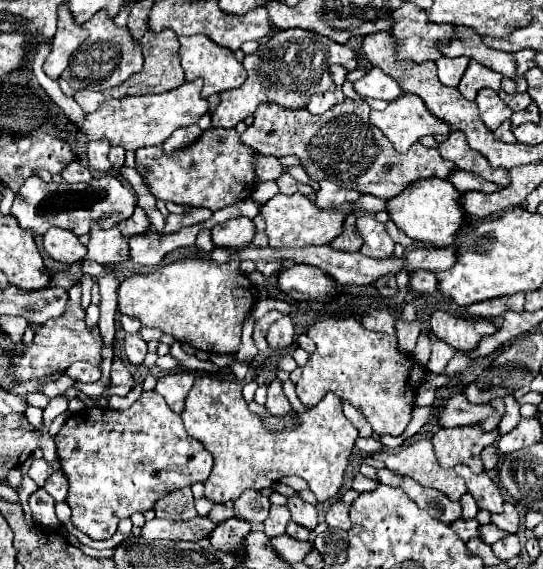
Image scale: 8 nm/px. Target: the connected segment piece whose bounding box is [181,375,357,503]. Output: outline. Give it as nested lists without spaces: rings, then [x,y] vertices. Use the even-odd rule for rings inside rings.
[[[197,377],[181,413],[185,429],[199,439],[213,455],[215,467],[205,481],[205,497],[215,503],[235,501],[245,489],[265,489],[285,475],[303,477],[319,503],[337,495],[343,473],[353,451],[357,431],[341,409],[341,399],[327,393],[315,407],[297,415],[297,425],[283,431],[269,431],[259,415],[253,415],[241,395],[241,383],[215,377]]]

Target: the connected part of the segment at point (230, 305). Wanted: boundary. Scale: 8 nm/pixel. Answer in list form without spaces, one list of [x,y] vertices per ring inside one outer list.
[[[181,259],[149,273],[135,273],[121,281],[117,289],[117,305],[119,311],[137,317],[145,327],[155,327],[181,343],[189,343],[195,349],[207,353],[237,353],[241,343],[241,325],[249,317],[251,307],[257,301],[255,285],[239,273],[239,263],[229,261],[225,265],[217,265],[211,259]]]

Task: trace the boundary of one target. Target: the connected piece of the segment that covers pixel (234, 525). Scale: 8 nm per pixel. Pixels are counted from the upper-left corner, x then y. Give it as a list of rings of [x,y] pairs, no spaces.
[[[231,517],[231,519],[225,519],[225,521],[217,523],[213,533],[209,535],[209,541],[211,541],[211,545],[215,549],[239,553],[241,551],[241,539],[249,531],[251,531],[251,523],[249,521]]]

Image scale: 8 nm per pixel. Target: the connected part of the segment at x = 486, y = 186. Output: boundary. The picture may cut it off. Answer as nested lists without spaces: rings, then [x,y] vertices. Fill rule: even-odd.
[[[455,167],[455,171],[449,175],[449,181],[451,181],[453,187],[457,187],[457,191],[463,193],[463,195],[469,193],[469,191],[473,191],[473,189],[483,191],[483,193],[493,193],[493,191],[499,189],[499,185],[489,183],[489,181],[481,179],[479,175],[469,173],[469,171],[463,171],[463,169],[457,169],[457,167]]]

